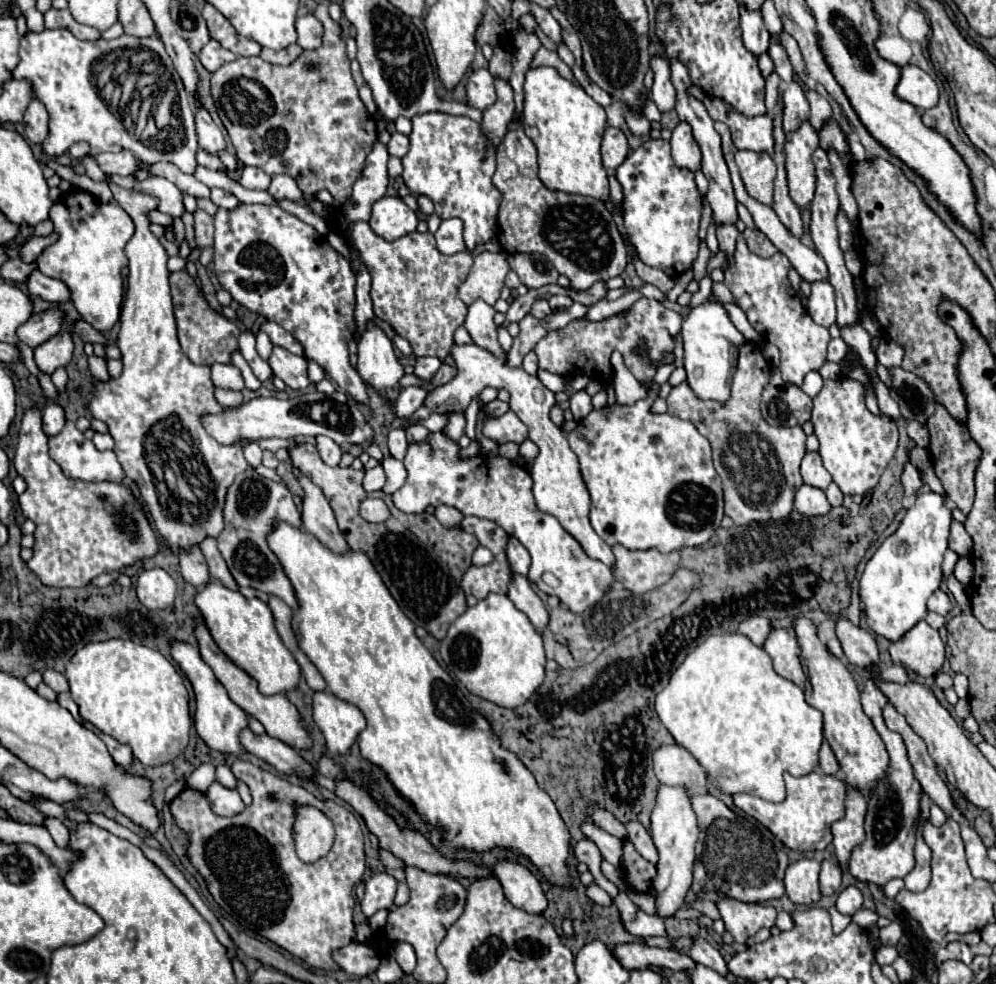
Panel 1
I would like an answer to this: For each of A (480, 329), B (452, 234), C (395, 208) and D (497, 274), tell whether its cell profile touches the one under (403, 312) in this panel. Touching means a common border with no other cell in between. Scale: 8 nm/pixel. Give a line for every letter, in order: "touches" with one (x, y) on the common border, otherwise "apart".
A: touches (465, 315)
B: touches (443, 252)
C: touches (385, 238)
D: touches (462, 282)

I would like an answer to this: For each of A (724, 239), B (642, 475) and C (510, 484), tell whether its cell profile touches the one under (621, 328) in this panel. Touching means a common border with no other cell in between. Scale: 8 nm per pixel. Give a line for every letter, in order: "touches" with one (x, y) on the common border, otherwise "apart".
A: apart
B: touches (674, 342)
C: apart

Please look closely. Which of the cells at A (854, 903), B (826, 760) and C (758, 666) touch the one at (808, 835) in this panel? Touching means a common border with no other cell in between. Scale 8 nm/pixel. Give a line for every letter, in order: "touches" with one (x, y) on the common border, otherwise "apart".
A: apart
B: touches (825, 772)
C: touches (784, 787)

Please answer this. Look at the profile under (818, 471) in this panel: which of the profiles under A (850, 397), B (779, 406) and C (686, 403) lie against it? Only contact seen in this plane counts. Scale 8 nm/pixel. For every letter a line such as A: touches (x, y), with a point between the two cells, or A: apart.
A: touches (825, 467)
B: apart
C: touches (800, 468)

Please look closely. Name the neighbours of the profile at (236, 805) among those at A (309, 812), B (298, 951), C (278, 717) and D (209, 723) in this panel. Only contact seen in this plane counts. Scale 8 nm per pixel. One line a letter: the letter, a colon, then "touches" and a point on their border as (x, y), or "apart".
A: apart
B: touches (218, 814)
C: apart
D: apart

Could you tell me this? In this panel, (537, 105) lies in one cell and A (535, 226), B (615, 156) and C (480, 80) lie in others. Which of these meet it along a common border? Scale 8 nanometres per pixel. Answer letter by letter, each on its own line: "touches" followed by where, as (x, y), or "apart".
A: touches (543, 182)
B: touches (601, 153)
C: apart

